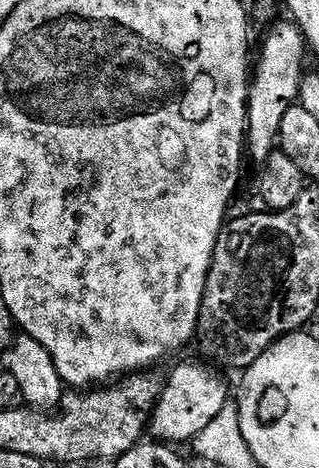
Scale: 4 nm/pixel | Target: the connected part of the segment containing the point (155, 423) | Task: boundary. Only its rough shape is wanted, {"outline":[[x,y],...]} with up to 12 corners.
{"outline":[[183,361],[165,377],[149,433],[194,442],[229,404],[216,366]]}

